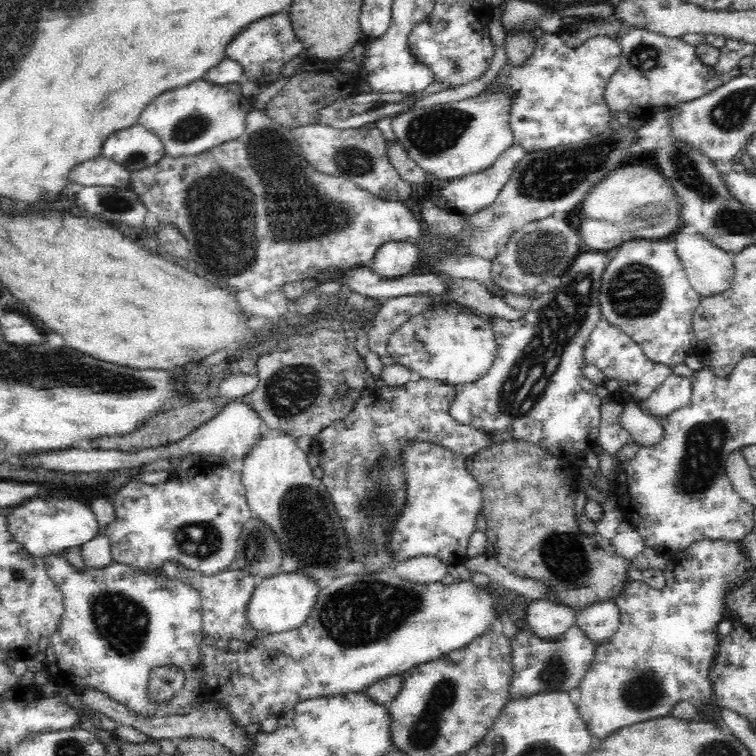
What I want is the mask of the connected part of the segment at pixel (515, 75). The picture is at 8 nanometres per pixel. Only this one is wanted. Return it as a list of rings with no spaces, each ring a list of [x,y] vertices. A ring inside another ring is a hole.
[[[542,31],[535,48],[520,64],[505,64],[498,70],[481,94],[505,92],[509,100],[508,124],[512,131],[513,145],[526,152],[542,151],[548,148],[563,147],[582,139],[602,134],[610,124],[613,112],[604,97],[608,81],[619,65],[621,47],[608,36],[592,36],[578,48],[563,44],[559,33]]]

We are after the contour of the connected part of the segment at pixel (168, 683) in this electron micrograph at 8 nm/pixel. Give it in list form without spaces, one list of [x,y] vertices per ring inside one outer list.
[[[154,667],[152,669],[148,684],[145,688],[145,696],[147,696],[147,700],[153,702],[153,706],[157,706],[157,712],[160,712],[161,709],[170,709],[166,708],[166,706],[174,702],[176,694],[178,694],[183,687],[184,678],[185,675],[178,667]]]

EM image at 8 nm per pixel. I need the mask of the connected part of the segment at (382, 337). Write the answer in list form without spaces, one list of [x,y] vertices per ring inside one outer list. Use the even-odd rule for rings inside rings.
[[[430,295],[394,297],[383,301],[373,316],[372,323],[366,325],[369,327],[367,334],[370,350],[380,356],[386,355],[391,334],[401,324],[404,324],[409,316],[437,301],[441,301],[441,299]]]

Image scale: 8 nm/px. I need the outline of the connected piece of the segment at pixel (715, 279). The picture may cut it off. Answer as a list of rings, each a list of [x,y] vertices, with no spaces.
[[[678,232],[676,252],[689,281],[702,297],[721,294],[732,288],[733,255],[704,240],[700,234]]]

